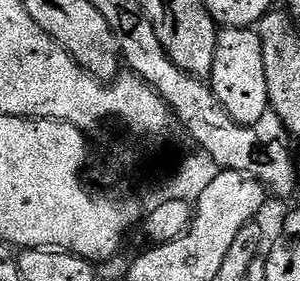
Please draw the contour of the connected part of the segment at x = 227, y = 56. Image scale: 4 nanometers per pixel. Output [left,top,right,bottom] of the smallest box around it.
[209,27,271,128]

